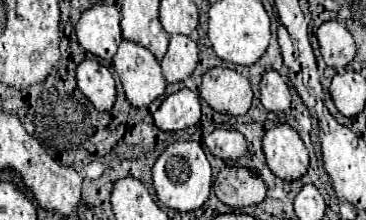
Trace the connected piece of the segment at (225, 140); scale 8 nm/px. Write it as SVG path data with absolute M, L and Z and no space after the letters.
M217 128L213 130L207 138L205 138L205 146L209 148L209 152L223 160L223 162L233 162L239 160L241 156L245 156L247 152L247 142L245 136L237 130L223 130Z

